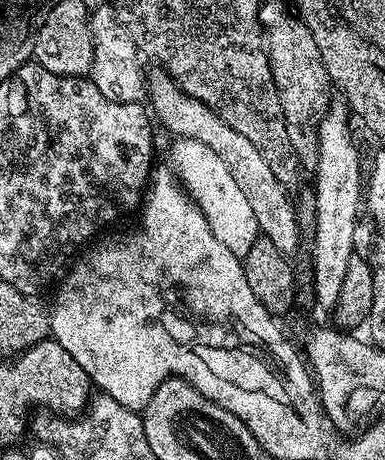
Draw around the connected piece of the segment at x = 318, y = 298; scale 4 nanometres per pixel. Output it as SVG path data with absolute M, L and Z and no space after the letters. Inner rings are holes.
M331 100L329 111L321 121L318 128L318 157L317 167L314 170L316 183L313 182L314 202L316 203L316 215L314 216L314 251L312 263L314 265L314 307L312 313L318 323L326 323L331 320L339 298L341 282L345 278L345 270L348 267L350 258L356 255L354 245L356 243L356 223L362 207L362 188L364 185L364 169L360 167L360 155L352 137L350 129L349 106L345 100Z

